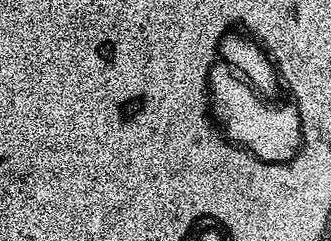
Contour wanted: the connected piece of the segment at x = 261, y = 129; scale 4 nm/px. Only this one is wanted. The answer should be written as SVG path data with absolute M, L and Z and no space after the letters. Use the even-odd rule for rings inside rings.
M221 59L215 60L214 65L210 68L207 92L211 102L211 110L219 121L227 140L233 141L241 148L246 148L264 162L286 164L298 154L302 145L302 120L297 105L288 101L274 105L272 101L263 99L246 80L232 70L229 63Z

